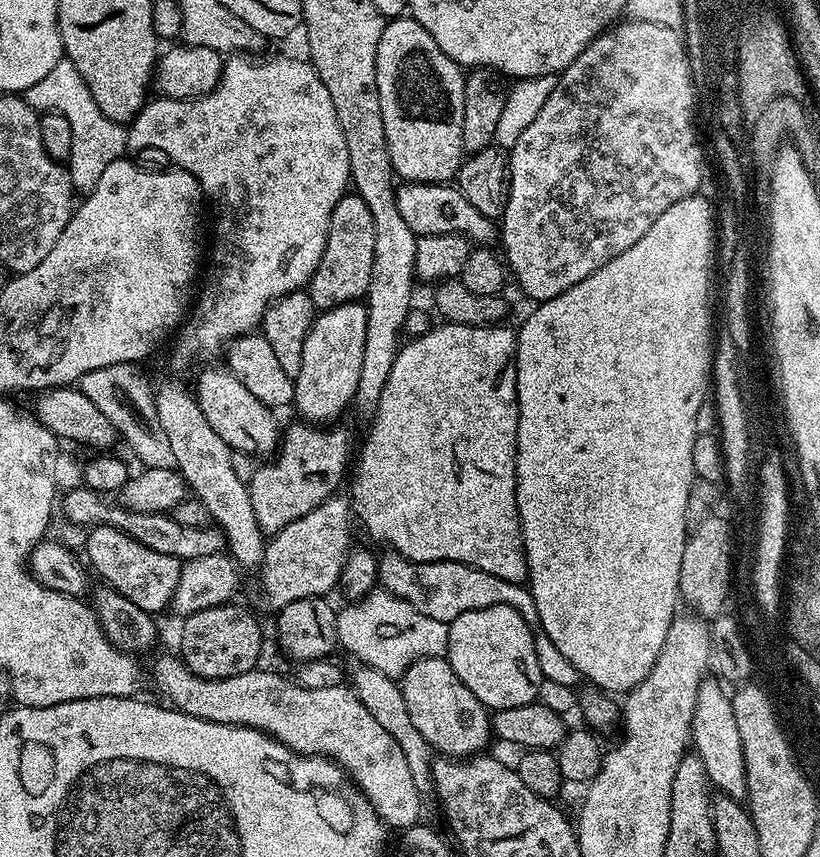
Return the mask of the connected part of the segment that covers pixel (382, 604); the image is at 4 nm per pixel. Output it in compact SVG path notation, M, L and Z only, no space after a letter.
M373 590L360 600L348 602L336 614L339 647L357 656L360 664L370 666L393 678L404 675L414 662L431 656L444 656L448 650L448 624L414 610L410 602L392 592Z

